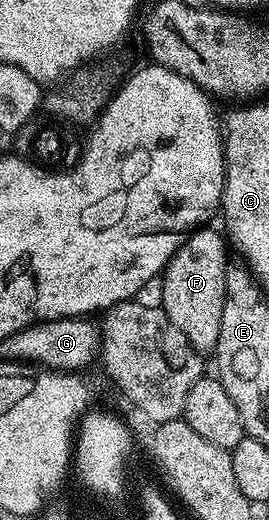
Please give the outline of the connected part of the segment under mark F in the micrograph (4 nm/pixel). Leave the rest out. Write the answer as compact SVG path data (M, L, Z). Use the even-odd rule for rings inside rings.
M211 229L190 232L161 272L163 312L200 353L214 352L217 345L217 333L221 333L221 309L225 309L225 273L229 266L224 236L207 230Z

